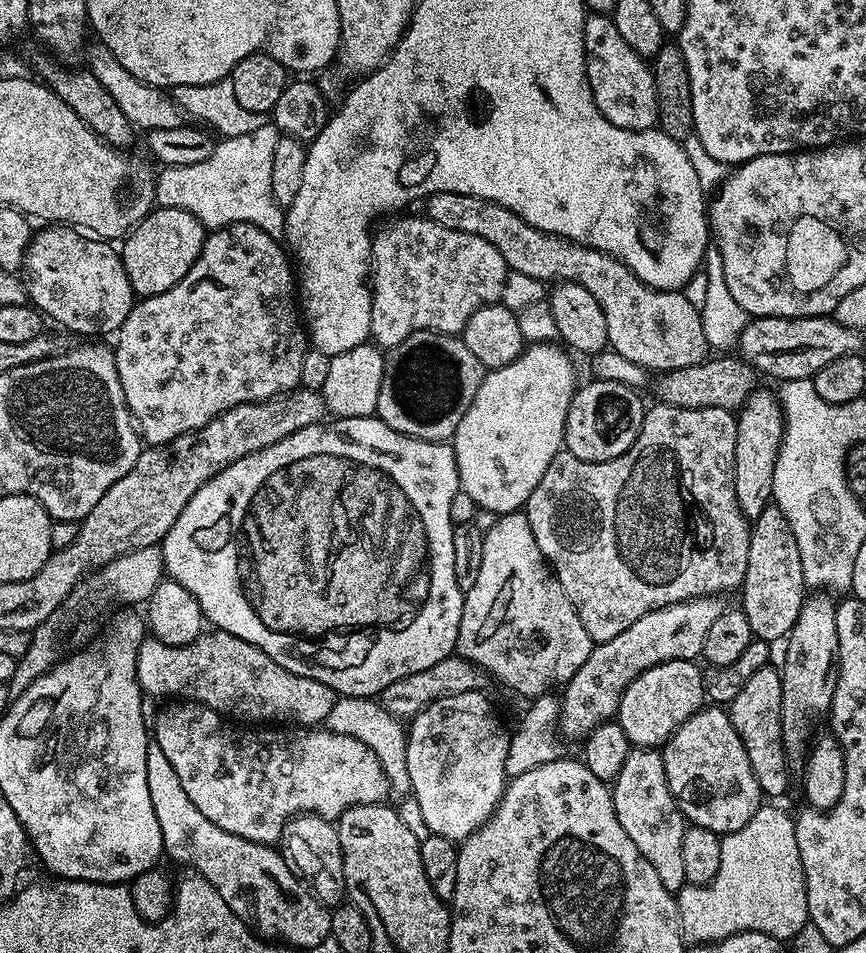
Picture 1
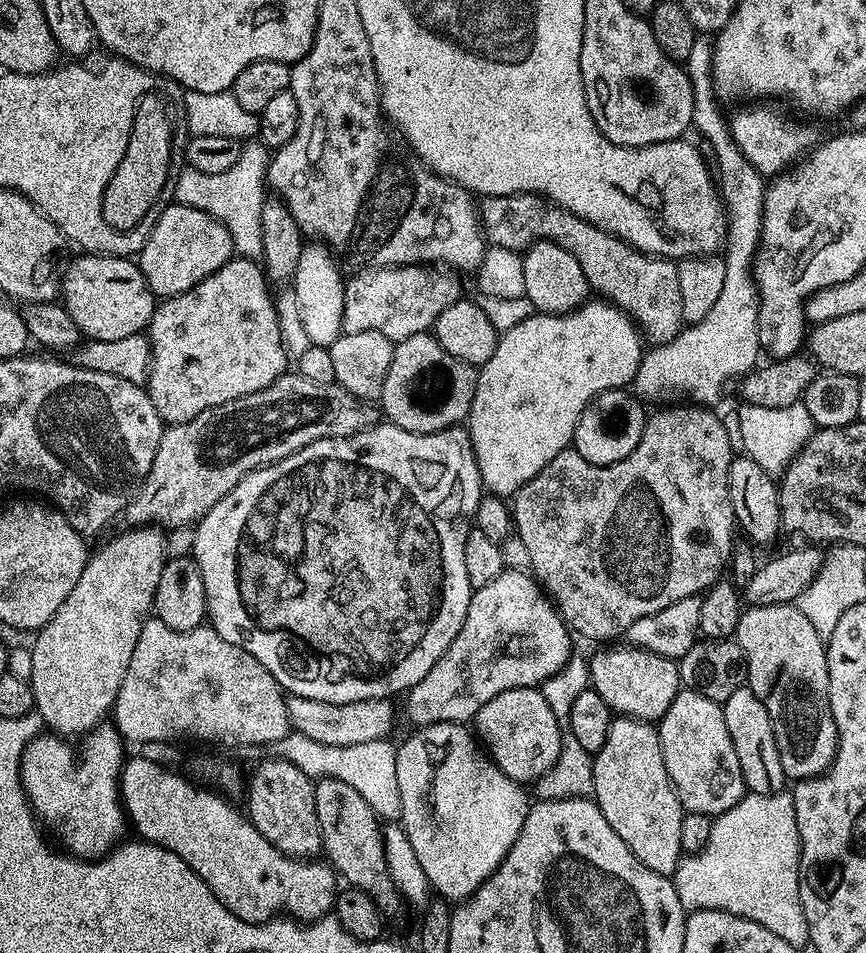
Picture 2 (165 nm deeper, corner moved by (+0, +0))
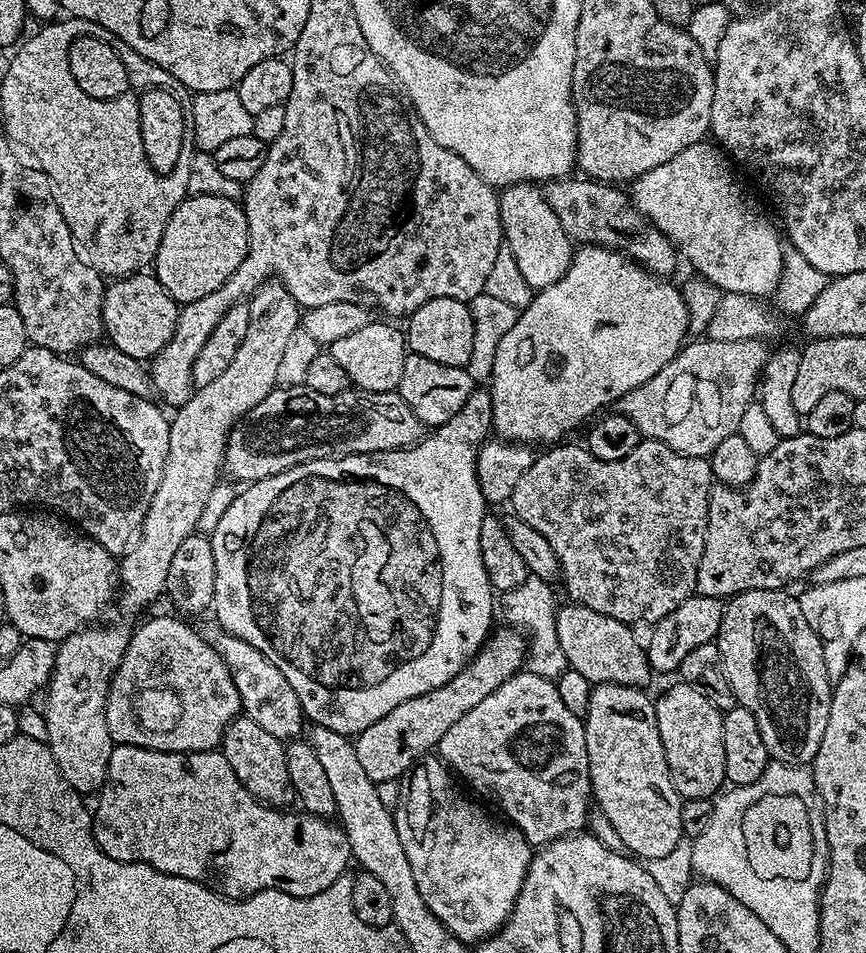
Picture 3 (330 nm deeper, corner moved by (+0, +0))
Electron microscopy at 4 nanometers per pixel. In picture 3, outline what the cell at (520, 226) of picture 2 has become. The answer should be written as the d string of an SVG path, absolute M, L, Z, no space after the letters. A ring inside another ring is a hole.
M591 178L572 179L550 180L542 188L546 202L550 202L550 210L558 214L562 230L566 230L572 241L580 246L599 244L602 248L613 248L615 252L624 253L654 275L671 277L671 272L676 268L676 260L678 261L676 247L668 241L666 234L652 227L652 223L632 205L629 193L623 187Z

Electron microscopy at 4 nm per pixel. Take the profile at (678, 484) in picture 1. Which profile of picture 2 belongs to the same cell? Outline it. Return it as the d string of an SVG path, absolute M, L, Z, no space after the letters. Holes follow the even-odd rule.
M688 406L692 408L668 408L665 412L656 412L647 417L644 421L644 429L642 430L642 438L638 438L638 446L634 446L634 450L630 450L630 454L626 454L626 458L622 458L613 464L591 464L586 462L586 458L582 458L582 454L578 454L576 449L569 446L566 450L562 450L558 454L554 454L554 458L550 458L550 462L546 462L546 466L542 466L542 470L538 470L538 474L534 474L534 478L530 478L530 482L526 482L511 497L510 507L512 510L512 522L514 525L515 535L520 537L522 542L526 542L526 550L530 553L530 568L534 573L535 579L541 588L548 593L553 604L556 605L556 611L560 613L565 624L577 637L585 636L588 640L604 640L600 642L612 642L615 636L623 637L630 630L630 626L634 626L634 622L638 622L638 618L646 618L646 614L658 614L658 610L666 610L666 606L670 606L674 602L678 602L682 598L690 598L691 596L700 596L705 590L712 587L721 579L720 571L725 571L726 565L732 558L732 542L738 532L736 523L736 515L734 514L734 506L730 502L730 486L728 485L728 475L730 474L730 466L734 459L734 451L732 452L732 440L734 444L734 436L728 433L728 428L715 416L715 411L709 410L704 406Z

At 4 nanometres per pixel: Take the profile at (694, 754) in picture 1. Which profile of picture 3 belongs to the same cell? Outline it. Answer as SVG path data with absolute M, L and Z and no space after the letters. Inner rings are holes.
M676 682L673 688L666 689L661 694L660 700L658 696L655 706L658 734L662 738L662 750L666 750L666 766L670 770L674 790L679 794L681 801L694 798L712 800L726 784L724 778L726 774L726 746L722 746L724 713L712 705L710 698L706 698L706 694L702 694L702 690L683 682Z

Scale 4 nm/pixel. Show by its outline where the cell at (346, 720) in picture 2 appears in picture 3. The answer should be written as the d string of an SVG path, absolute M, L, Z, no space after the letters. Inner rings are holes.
M219 626L211 627L203 629L202 635L226 662L234 678L234 686L238 686L243 715L258 722L258 726L262 726L262 730L267 730L269 734L274 734L274 738L285 742L297 739L303 733L300 731L306 725L306 717L298 694L294 694L294 686L286 682L286 674L282 674L282 670L278 670L278 666L274 666L274 662L266 659L261 652L254 650L250 642L242 642L242 638Z

